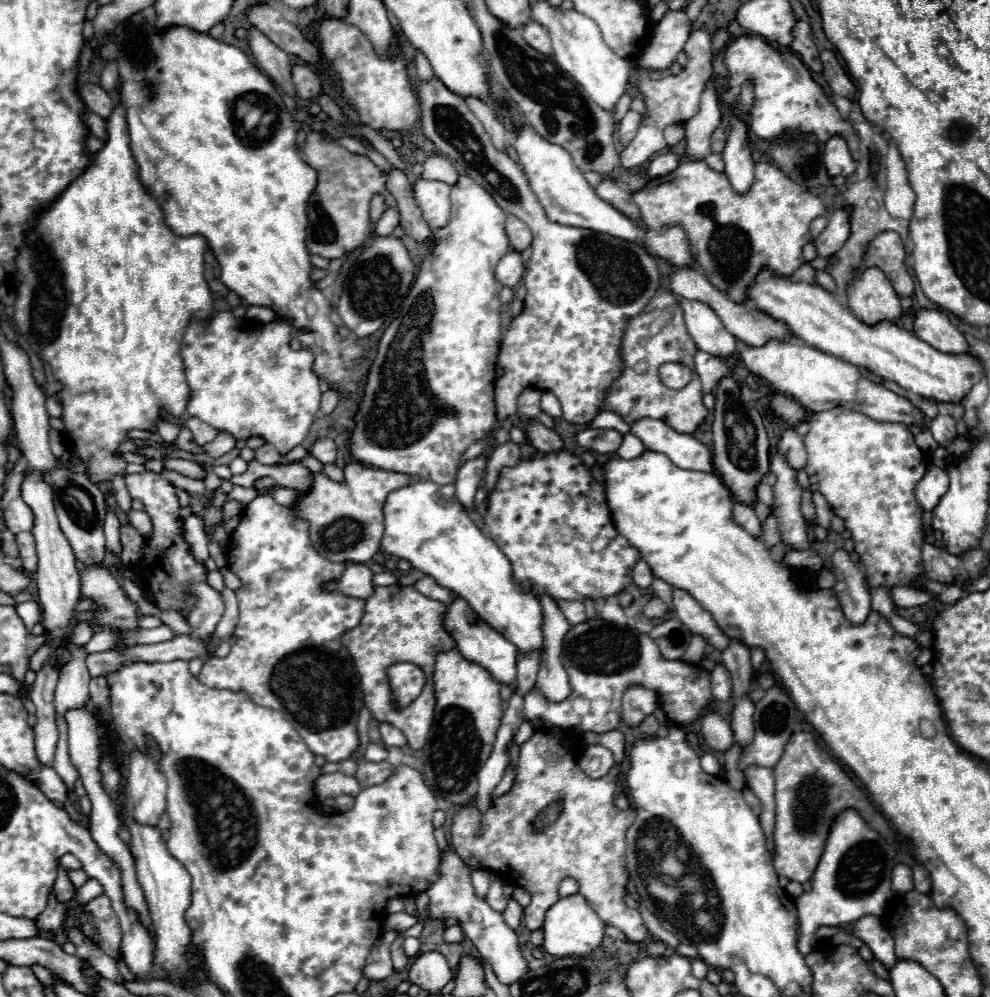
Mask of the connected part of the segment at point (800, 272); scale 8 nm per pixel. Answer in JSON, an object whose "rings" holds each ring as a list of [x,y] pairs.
{"rings":[[[804,264],[802,268],[798,268],[792,276],[794,282],[814,282],[814,268],[810,264]]]}

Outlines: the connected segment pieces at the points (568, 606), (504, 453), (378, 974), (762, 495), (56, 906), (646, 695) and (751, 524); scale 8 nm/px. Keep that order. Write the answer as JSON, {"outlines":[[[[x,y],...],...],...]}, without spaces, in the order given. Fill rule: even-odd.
{"outlines":[[[[560,602],[558,606],[560,606],[560,610],[562,610],[564,616],[566,616],[566,620],[568,620],[572,626],[588,620],[582,602]]],[[[510,440],[506,444],[496,446],[492,450],[490,458],[488,458],[488,464],[486,464],[486,476],[484,476],[486,490],[492,490],[492,486],[496,484],[496,478],[498,478],[500,468],[514,466],[518,460],[520,460],[520,446],[516,442]]],[[[388,930],[376,940],[376,944],[372,946],[372,952],[368,954],[368,960],[366,960],[366,968],[364,968],[366,978],[384,980],[394,972],[392,960],[390,960],[390,944],[396,940],[396,936],[398,936],[398,932]]],[[[764,480],[756,486],[756,500],[762,502],[762,504],[766,504],[766,506],[772,506],[772,502],[774,502],[774,490]]],[[[50,892],[48,896],[48,906],[44,908],[44,912],[34,920],[36,922],[36,928],[38,930],[44,930],[44,932],[58,932],[62,930],[64,922],[66,922],[66,916],[68,916],[68,906],[58,902],[56,894]]],[[[642,684],[628,686],[622,698],[622,718],[628,726],[638,726],[644,716],[652,714],[658,706],[658,694]]],[[[738,502],[738,504],[734,506],[734,510],[736,510],[736,522],[740,522],[740,526],[744,526],[750,534],[760,536],[760,532],[762,532],[762,528],[760,528],[760,520],[758,520],[758,516],[754,514],[752,506]]]]}

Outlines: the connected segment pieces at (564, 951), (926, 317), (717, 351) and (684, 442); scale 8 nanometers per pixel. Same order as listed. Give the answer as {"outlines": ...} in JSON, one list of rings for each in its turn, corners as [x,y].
{"outlines":[[[[576,894],[570,898],[560,898],[544,918],[544,950],[556,958],[562,956],[584,956],[590,954],[598,944],[602,942],[604,936],[604,922],[598,918],[598,914],[588,906],[584,896]]],[[[918,308],[914,312],[914,334],[932,344],[940,352],[950,352],[950,354],[960,354],[968,352],[966,338],[962,332],[950,322],[948,314],[942,310],[930,310],[930,308]]],[[[682,298],[680,306],[684,310],[686,328],[700,350],[720,358],[734,354],[736,338],[724,330],[724,324],[708,304]]],[[[642,418],[632,424],[632,434],[638,436],[646,450],[666,454],[678,468],[716,472],[712,452],[692,434],[678,434],[668,424],[652,418]]]]}

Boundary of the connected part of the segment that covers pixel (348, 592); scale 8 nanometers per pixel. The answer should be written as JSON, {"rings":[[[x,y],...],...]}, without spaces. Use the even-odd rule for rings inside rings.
{"rings":[[[346,564],[344,572],[330,582],[324,582],[324,590],[340,592],[344,596],[368,598],[372,596],[372,570],[366,564]]]}

